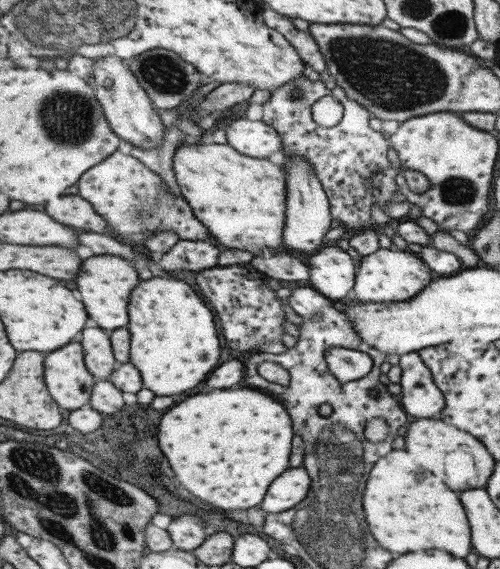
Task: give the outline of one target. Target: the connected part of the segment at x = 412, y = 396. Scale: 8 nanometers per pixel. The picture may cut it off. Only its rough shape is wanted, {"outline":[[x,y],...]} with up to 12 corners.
{"outline":[[418,351],[400,357],[400,403],[430,419],[446,396]]}

